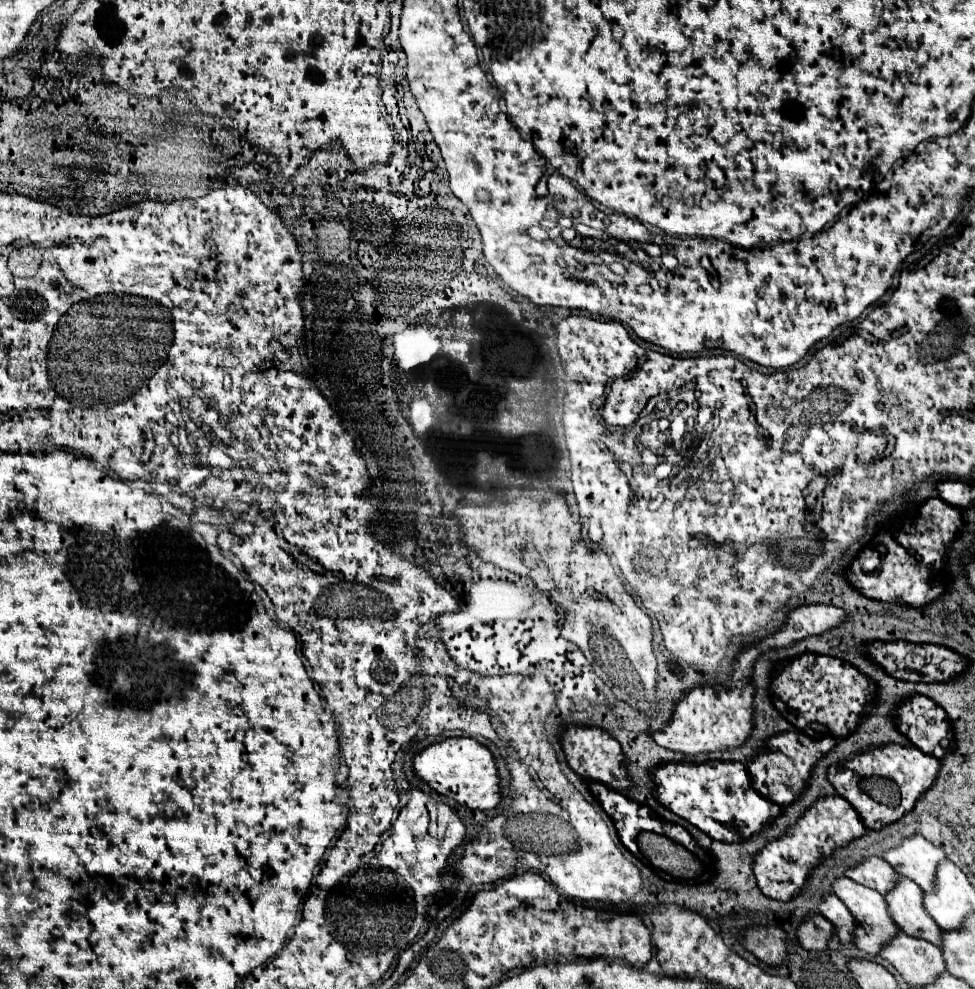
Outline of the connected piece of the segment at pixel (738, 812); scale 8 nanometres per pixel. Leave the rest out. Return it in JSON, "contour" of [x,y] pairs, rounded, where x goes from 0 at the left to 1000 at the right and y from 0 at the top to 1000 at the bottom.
{"contour":[[[724,770],[724,772],[683,772],[669,781],[673,791],[671,805],[685,819],[706,829],[726,845],[738,851],[755,853],[769,849],[790,835],[802,817],[782,807],[773,797],[769,783],[759,770]]]}

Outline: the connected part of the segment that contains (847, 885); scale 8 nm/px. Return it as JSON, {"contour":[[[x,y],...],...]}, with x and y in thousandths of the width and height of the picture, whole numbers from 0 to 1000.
{"contour":[[[864,886],[859,888],[855,894],[855,904],[870,916],[870,920],[874,922],[876,930],[878,930],[878,957],[894,967],[901,967],[905,963],[905,959],[923,942],[919,938],[919,932],[915,928],[911,928],[911,916],[907,914],[907,906],[901,904],[898,900],[892,900],[884,894],[878,894],[876,890]]]}

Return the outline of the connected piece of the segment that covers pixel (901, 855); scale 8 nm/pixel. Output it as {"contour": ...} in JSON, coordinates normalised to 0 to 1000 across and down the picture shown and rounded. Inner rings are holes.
{"contour":[[[935,845],[921,857],[909,861],[907,870],[911,870],[925,886],[937,890],[948,902],[956,902],[956,898],[960,898],[960,874],[970,870],[970,861],[946,845]]]}

